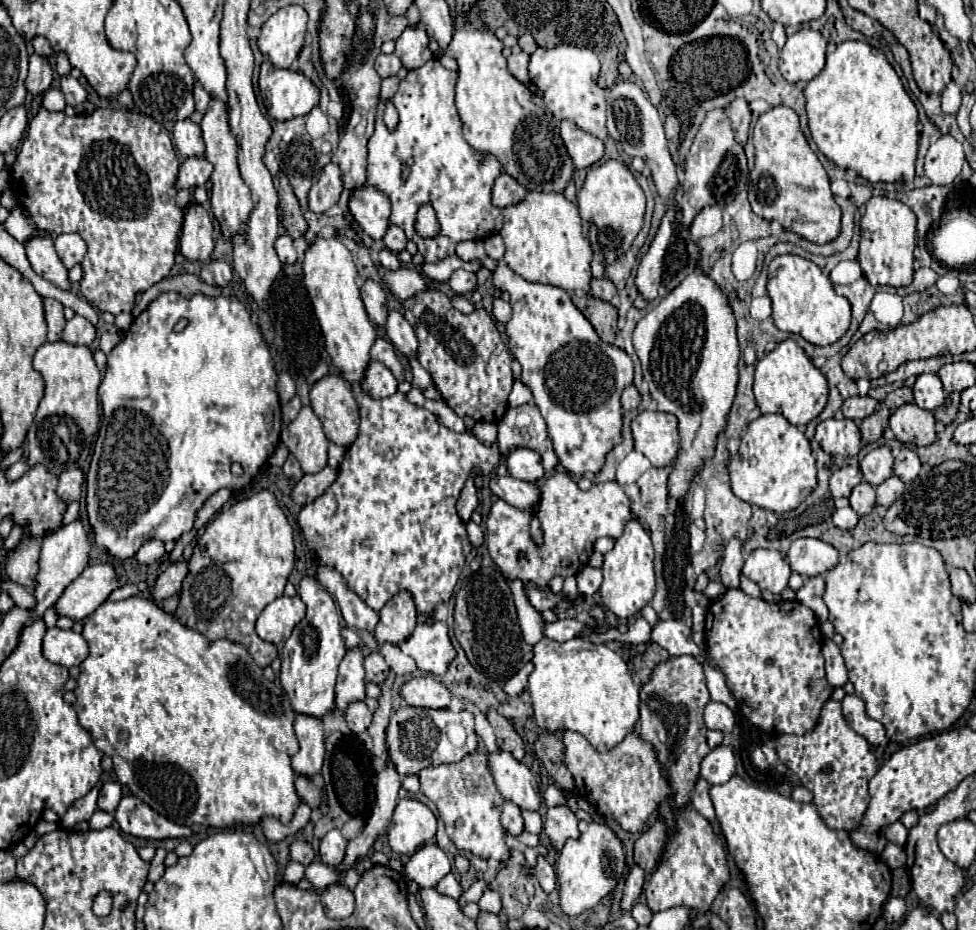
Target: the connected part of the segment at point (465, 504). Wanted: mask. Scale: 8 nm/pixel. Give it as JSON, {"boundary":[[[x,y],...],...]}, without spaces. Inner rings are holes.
{"boundary":[[[474,468],[472,470],[472,474],[470,474],[470,478],[468,478],[468,482],[466,482],[466,486],[464,486],[464,490],[462,490],[462,494],[460,494],[460,498],[458,498],[458,504],[456,504],[456,508],[458,508],[458,514],[460,514],[460,518],[464,520],[464,522],[468,522],[470,520],[470,514],[474,512],[474,508],[478,506],[478,500],[476,500],[476,488],[472,488],[472,484],[474,484],[474,478],[476,476],[482,476],[482,472],[480,472],[480,468]]]}

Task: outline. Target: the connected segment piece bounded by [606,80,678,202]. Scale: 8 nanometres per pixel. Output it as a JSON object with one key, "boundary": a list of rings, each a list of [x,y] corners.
{"boundary":[[[630,80],[616,82],[608,90],[606,104],[608,104],[608,132],[610,132],[610,136],[622,144],[622,148],[628,156],[640,156],[646,162],[646,166],[652,172],[658,194],[668,202],[668,198],[678,188],[678,174],[676,174],[676,164],[670,158],[664,128],[662,128],[656,108],[650,104],[644,90],[636,82],[630,82]]]}

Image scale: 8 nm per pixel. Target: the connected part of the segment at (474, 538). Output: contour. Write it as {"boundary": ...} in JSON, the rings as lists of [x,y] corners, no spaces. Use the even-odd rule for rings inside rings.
{"boundary":[[[472,520],[466,524],[466,528],[468,528],[468,538],[470,538],[470,542],[472,542],[472,546],[480,546],[482,544],[482,540],[484,540],[484,534],[482,534],[482,528],[478,526],[478,524],[474,524]]]}

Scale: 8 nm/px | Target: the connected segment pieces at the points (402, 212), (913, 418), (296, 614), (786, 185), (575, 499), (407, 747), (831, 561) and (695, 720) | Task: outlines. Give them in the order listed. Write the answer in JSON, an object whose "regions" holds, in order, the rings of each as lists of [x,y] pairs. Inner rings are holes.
{"regions":[[[[436,58],[428,60],[424,66],[410,70],[408,76],[400,82],[398,92],[392,98],[392,104],[396,106],[398,114],[400,114],[400,122],[396,126],[394,132],[388,132],[384,122],[382,122],[382,114],[386,104],[380,100],[378,104],[378,114],[376,114],[376,130],[368,142],[368,170],[366,170],[366,182],[384,190],[392,202],[392,216],[390,222],[400,226],[408,240],[416,242],[418,252],[424,256],[426,262],[438,262],[444,260],[446,256],[454,254],[454,246],[462,240],[476,240],[476,238],[488,238],[490,234],[496,234],[502,224],[502,210],[494,208],[490,204],[490,190],[492,190],[492,182],[496,180],[496,176],[502,172],[500,162],[490,156],[490,154],[480,154],[478,150],[474,150],[462,134],[462,120],[460,114],[454,106],[454,86],[458,80],[458,72],[452,72],[448,68],[444,68]],[[402,164],[410,166],[410,174],[408,178],[402,176]],[[424,202],[432,202],[438,222],[440,222],[440,236],[432,238],[432,240],[424,240],[416,234],[414,230],[414,218],[418,208]]],[[[914,402],[900,406],[890,418],[890,430],[896,440],[912,446],[928,446],[936,440],[934,430],[934,414],[928,410],[920,410]]],[[[280,596],[270,602],[256,620],[256,632],[262,640],[278,644],[290,638],[294,626],[304,618],[306,606],[300,596]]],[[[776,106],[762,114],[754,126],[754,148],[756,148],[756,160],[754,168],[750,172],[750,188],[748,188],[748,202],[752,206],[752,212],[764,220],[778,220],[784,230],[794,232],[802,236],[808,242],[814,244],[828,244],[840,234],[840,206],[834,202],[834,196],[830,192],[830,180],[826,176],[826,170],[822,168],[820,160],[808,146],[800,126],[798,116],[792,108]]],[[[556,470],[556,474],[548,476],[540,484],[540,500],[534,506],[534,510],[518,510],[516,506],[512,506],[504,500],[496,500],[492,504],[488,520],[486,520],[486,546],[488,546],[488,552],[494,560],[494,564],[500,568],[500,572],[504,574],[504,578],[508,582],[522,580],[526,586],[534,584],[538,588],[548,590],[554,576],[576,576],[582,568],[586,568],[586,564],[590,560],[590,554],[592,554],[592,548],[594,548],[594,542],[598,538],[602,538],[602,536],[608,536],[608,538],[614,538],[614,540],[620,538],[626,524],[630,520],[636,520],[636,516],[632,514],[630,504],[632,504],[630,498],[624,494],[624,490],[616,482],[594,484],[588,492],[582,492],[568,472]],[[532,516],[538,516],[538,520],[542,524],[542,532],[544,532],[544,546],[542,548],[538,548],[530,538],[530,520],[532,520]]],[[[400,706],[386,728],[386,746],[390,762],[396,772],[404,778],[410,774],[418,774],[424,768],[440,766],[440,764],[456,764],[464,760],[468,754],[476,752],[478,736],[474,730],[474,716],[466,710],[452,712],[450,708],[416,708],[416,706]]],[[[798,538],[788,550],[788,564],[792,572],[812,578],[832,570],[838,564],[838,552],[822,540]]],[[[694,656],[670,658],[668,662],[658,664],[650,682],[642,686],[640,700],[640,738],[654,744],[670,786],[676,790],[668,800],[670,806],[686,806],[690,802],[694,782],[700,774],[700,762],[710,752],[706,744],[708,730],[702,720],[702,710],[710,702],[710,694],[706,688],[702,664]]]]}

